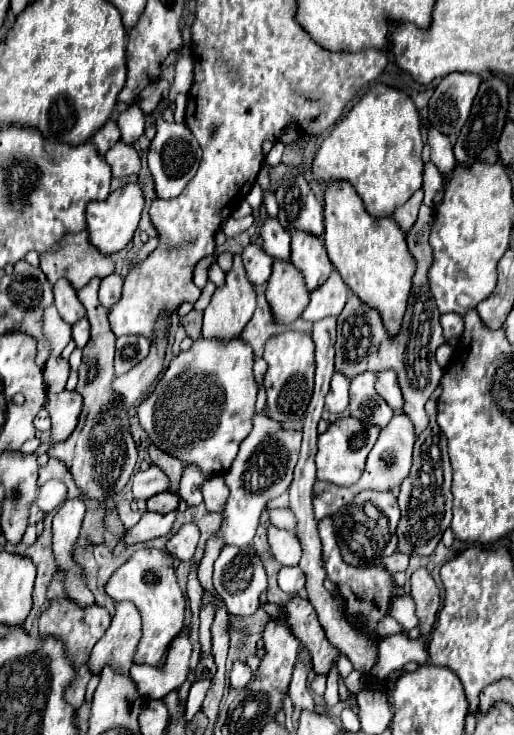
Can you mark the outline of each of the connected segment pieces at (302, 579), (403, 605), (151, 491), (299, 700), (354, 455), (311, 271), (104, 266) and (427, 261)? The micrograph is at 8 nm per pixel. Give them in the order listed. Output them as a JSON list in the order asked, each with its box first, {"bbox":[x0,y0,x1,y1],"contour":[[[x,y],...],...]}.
[{"bbox":[278,567,306,595],"contour":[[[282,567],[278,573],[280,589],[290,595],[300,593],[300,589],[304,589],[304,583],[306,583],[306,575],[304,571],[300,571],[300,567]]]},{"bbox":[388,595,418,633],"contour":[[[410,595],[396,597],[396,599],[392,601],[388,613],[402,625],[402,631],[404,631],[404,633],[408,633],[412,627],[418,625],[416,613],[414,613],[414,603],[412,603],[412,597],[410,597]]]},{"bbox":[132,465,170,501],"contour":[[[150,465],[150,469],[136,471],[132,475],[132,493],[138,501],[146,501],[148,497],[168,489],[170,489],[170,481],[164,475],[164,471],[156,465]]]},{"bbox":[288,661,316,711],"contour":[[[298,661],[294,667],[294,675],[292,675],[288,695],[290,695],[296,709],[300,709],[300,711],[314,711],[316,709],[314,697],[310,693],[308,681],[306,681],[306,665],[302,661]]]},{"bbox":[316,415,380,487],"contour":[[[350,415],[334,421],[328,427],[328,431],[318,437],[318,443],[316,443],[316,447],[318,447],[318,453],[316,453],[318,479],[328,481],[328,483],[336,483],[336,485],[342,485],[342,487],[356,483],[360,479],[360,475],[364,473],[366,457],[368,457],[370,449],[374,447],[378,433],[380,433],[380,429],[376,425],[358,423]]]},{"bbox":[292,231,334,291],"contour":[[[294,231],[292,233],[292,265],[300,269],[308,291],[314,291],[316,287],[320,287],[334,269],[324,247],[324,237],[314,237],[302,231]]]},{"bbox":[40,231,114,289],"contour":[[[80,231],[60,241],[56,251],[40,255],[40,269],[50,283],[56,283],[60,277],[64,277],[74,289],[80,289],[92,277],[104,279],[106,275],[114,273],[114,263],[108,255],[102,255],[90,245],[88,231]]]},{"bbox":[336,207,456,435],"contour":[[[422,207],[416,225],[406,235],[408,249],[416,259],[416,275],[412,293],[408,299],[408,309],[402,321],[402,331],[398,337],[390,339],[378,311],[364,305],[356,295],[350,295],[344,311],[338,315],[338,327],[340,335],[336,339],[336,371],[346,375],[348,379],[354,379],[360,373],[366,371],[382,371],[386,367],[392,367],[398,373],[398,381],[404,393],[404,413],[414,423],[416,435],[420,435],[428,425],[428,413],[424,409],[426,401],[432,397],[436,387],[440,385],[440,379],[444,375],[444,369],[436,363],[436,349],[444,343],[456,345],[456,341],[446,341],[440,327],[440,313],[434,303],[434,295],[428,287],[428,267],[432,265],[432,247],[428,243],[430,231],[434,223],[434,211],[430,207]]]}]

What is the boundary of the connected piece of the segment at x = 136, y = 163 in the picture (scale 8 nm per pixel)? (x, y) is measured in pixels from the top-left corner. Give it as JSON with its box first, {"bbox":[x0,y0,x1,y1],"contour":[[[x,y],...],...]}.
{"bbox":[104,143,140,177],"contour":[[[116,143],[106,155],[104,155],[106,163],[112,167],[112,175],[114,177],[130,177],[136,175],[140,171],[140,157],[134,151],[132,145],[126,143]]]}

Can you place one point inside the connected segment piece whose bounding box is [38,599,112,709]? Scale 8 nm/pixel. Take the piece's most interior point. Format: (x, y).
(79, 629)

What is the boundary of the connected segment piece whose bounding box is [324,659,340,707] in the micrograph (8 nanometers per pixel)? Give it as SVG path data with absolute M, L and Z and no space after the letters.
M334 659L334 665L332 665L332 671L326 675L328 677L328 683L326 683L326 693L324 693L324 699L326 699L326 705L328 707L334 707L336 703L338 703L338 679L340 679L340 675L338 675L338 669L336 669L336 661L338 659Z

